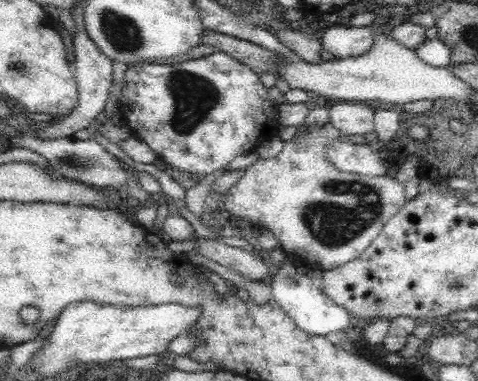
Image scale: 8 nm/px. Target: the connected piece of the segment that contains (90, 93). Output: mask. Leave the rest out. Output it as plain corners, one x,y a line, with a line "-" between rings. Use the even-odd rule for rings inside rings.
82,2
82,4
76,4
74,8
70,8
69,10
75,20
77,30
79,30
76,34
69,32
74,38
74,63
71,66
71,70
78,84
78,105
69,116
60,118
56,124
50,125
40,132
31,131
31,135
38,137
38,139
70,137
78,130
87,129
88,124
90,124
92,120
96,120
96,118
98,118
97,115
105,110
106,100
108,100
108,94
113,81
113,63
108,57
104,57
104,54
100,53
98,47
94,45
94,42
92,42
88,33
85,31
83,21
84,8
85,4

